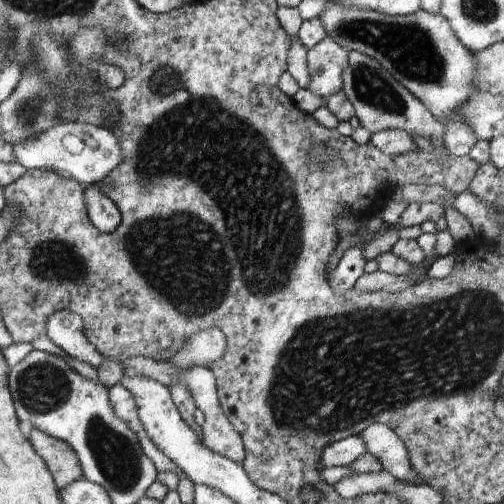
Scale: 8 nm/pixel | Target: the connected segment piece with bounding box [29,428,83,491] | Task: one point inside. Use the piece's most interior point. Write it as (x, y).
(60, 458)

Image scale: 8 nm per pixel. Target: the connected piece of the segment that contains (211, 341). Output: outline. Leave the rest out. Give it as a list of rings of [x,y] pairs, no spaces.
[[[208,328],[186,338],[180,350],[170,358],[178,370],[190,370],[194,366],[210,366],[214,360],[222,358],[226,350],[226,338],[218,328]]]

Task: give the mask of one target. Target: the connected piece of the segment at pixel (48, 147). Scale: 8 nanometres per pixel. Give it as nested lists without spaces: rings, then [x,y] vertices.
[[[63,122],[58,126],[48,128],[36,138],[28,138],[12,146],[16,162],[28,170],[50,170],[60,175],[74,178],[78,184],[92,185],[106,178],[120,162],[122,150],[116,136],[108,129],[102,129],[94,124]]]

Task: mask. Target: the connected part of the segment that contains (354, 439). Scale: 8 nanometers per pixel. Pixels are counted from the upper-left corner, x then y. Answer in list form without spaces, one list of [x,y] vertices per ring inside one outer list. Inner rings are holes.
[[[352,435],[324,446],[320,464],[324,468],[348,467],[354,464],[364,452],[366,452],[366,446],[362,442],[361,435]]]

